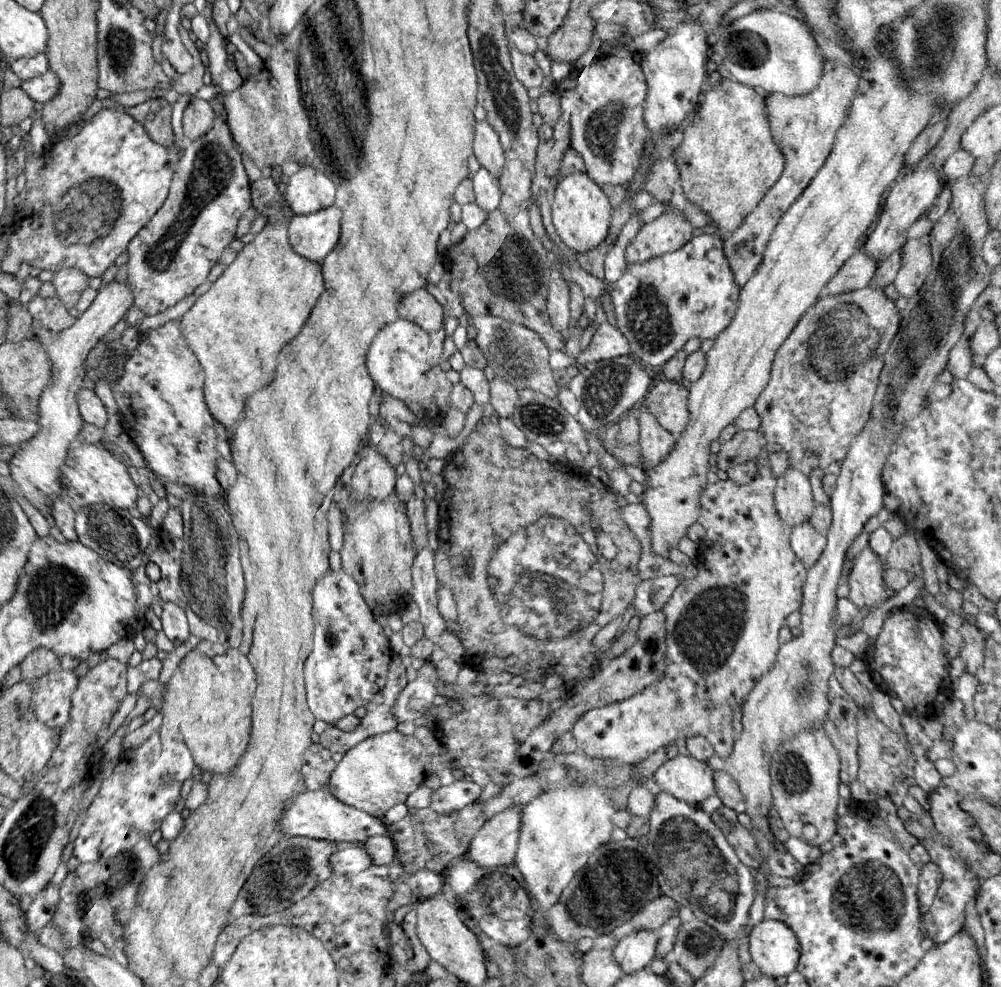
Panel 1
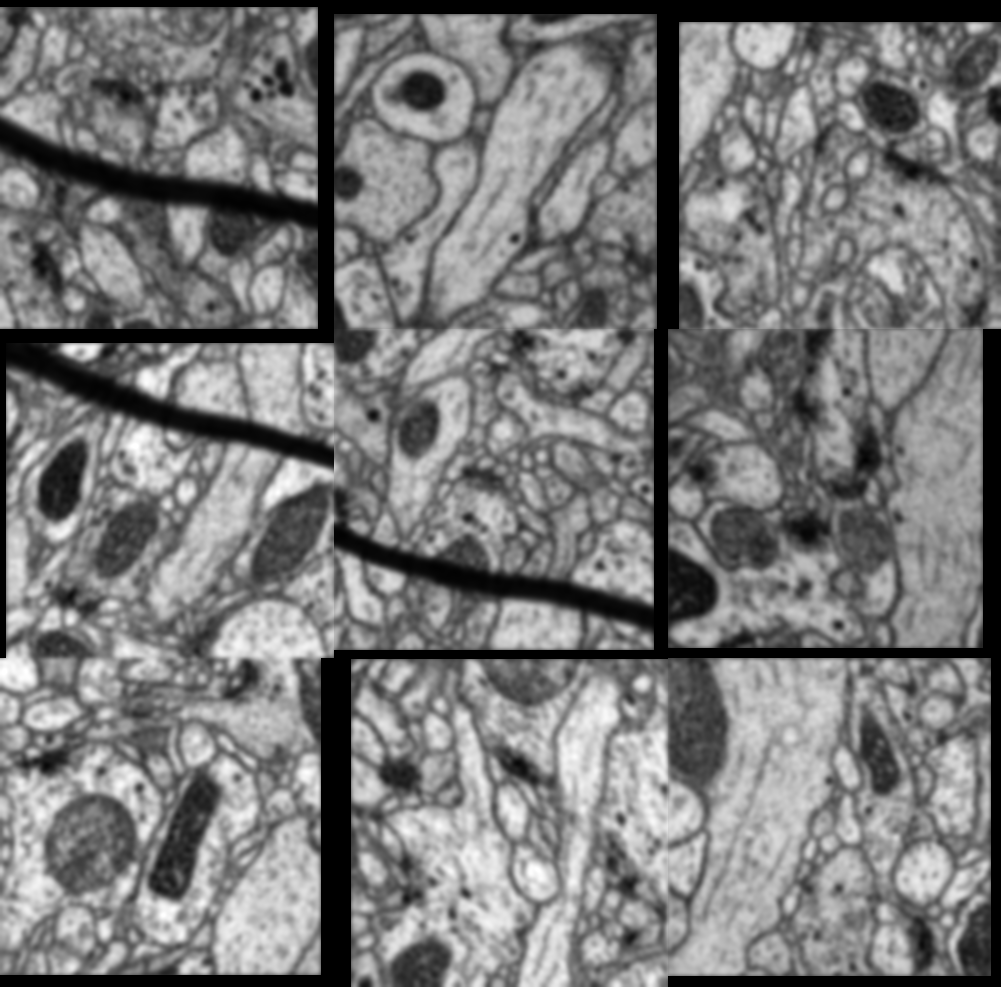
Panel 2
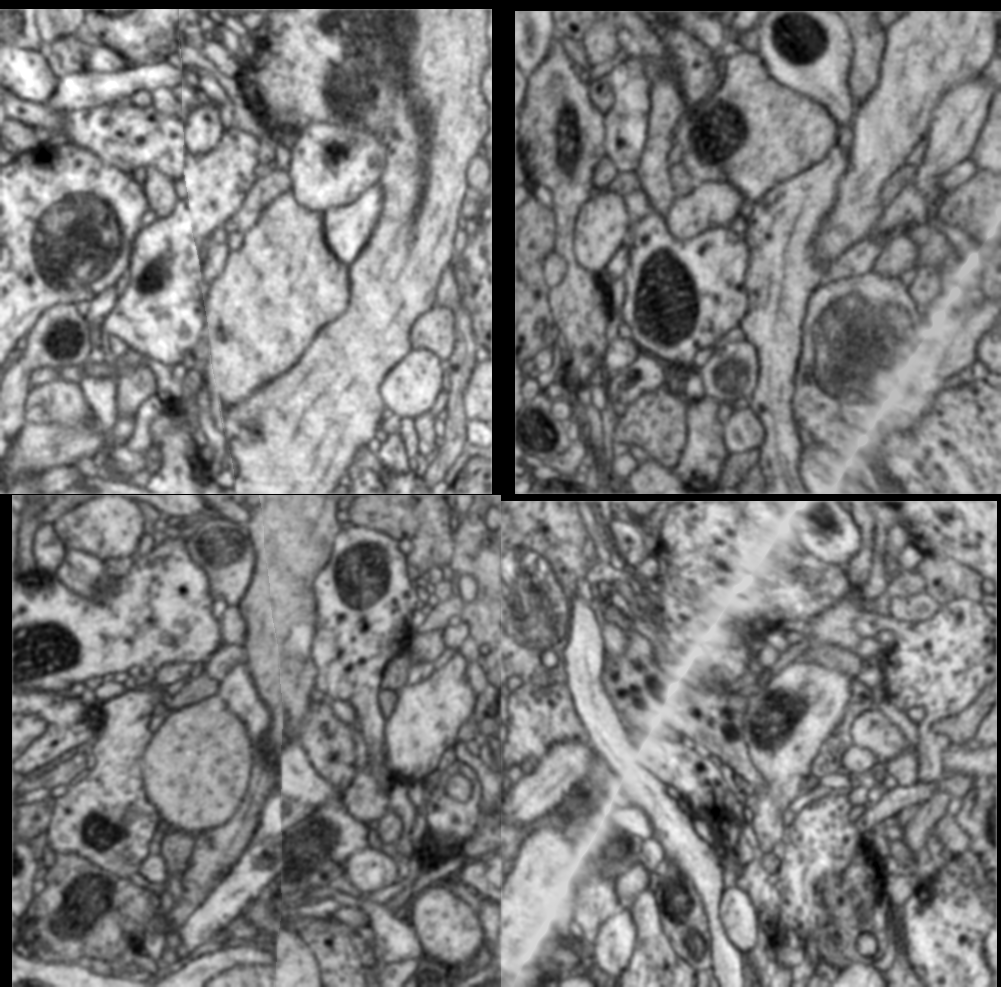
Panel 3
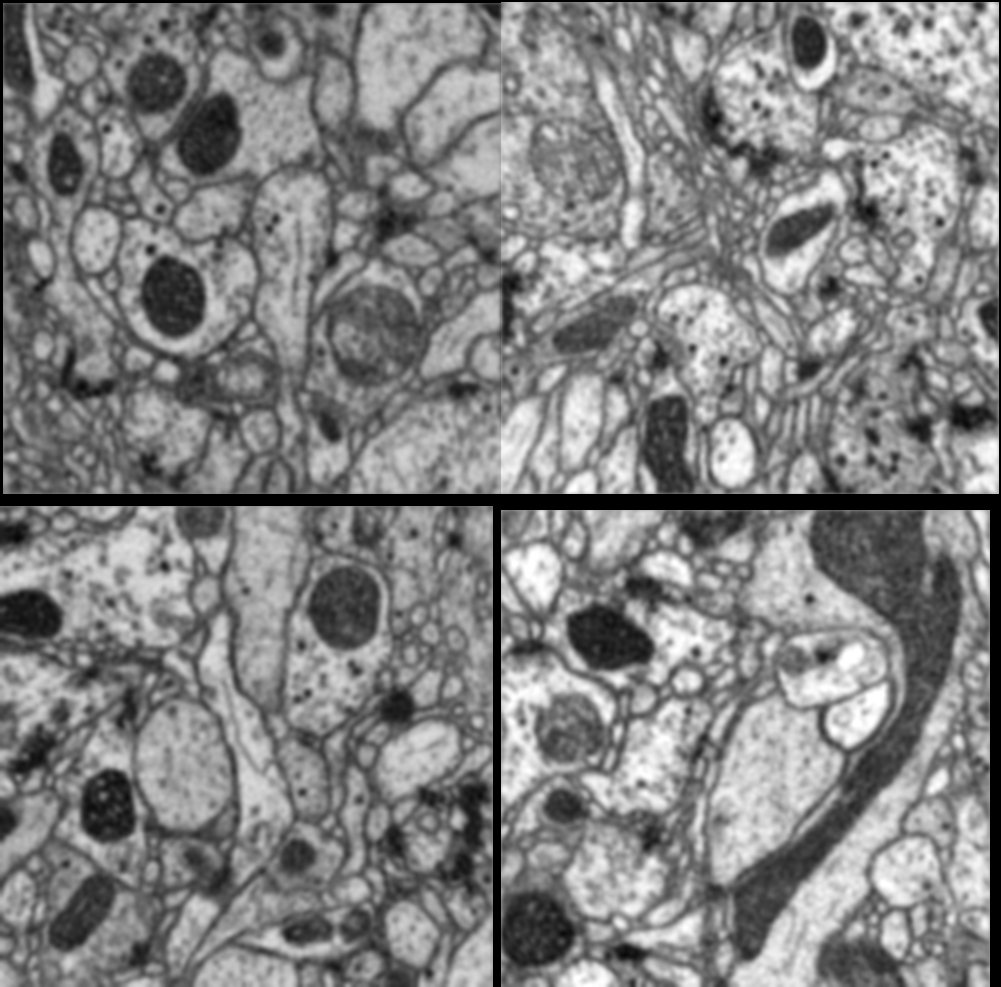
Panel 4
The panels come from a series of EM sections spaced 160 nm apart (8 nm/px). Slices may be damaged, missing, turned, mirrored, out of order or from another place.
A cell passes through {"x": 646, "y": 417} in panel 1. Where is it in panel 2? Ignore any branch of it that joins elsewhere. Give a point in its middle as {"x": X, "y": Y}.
{"x": 359, "y": 784}

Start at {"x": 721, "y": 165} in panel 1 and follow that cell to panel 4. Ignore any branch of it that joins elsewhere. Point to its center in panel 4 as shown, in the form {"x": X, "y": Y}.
{"x": 244, "y": 126}

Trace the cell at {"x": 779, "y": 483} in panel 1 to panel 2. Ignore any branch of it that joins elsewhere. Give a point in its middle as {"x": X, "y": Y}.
{"x": 513, "y": 808}

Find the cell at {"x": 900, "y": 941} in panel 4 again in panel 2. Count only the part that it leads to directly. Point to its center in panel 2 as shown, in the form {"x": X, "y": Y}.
{"x": 736, "y": 151}

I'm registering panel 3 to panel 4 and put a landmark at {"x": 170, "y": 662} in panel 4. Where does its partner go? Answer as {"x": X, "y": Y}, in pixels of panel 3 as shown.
{"x": 190, "y": 680}

